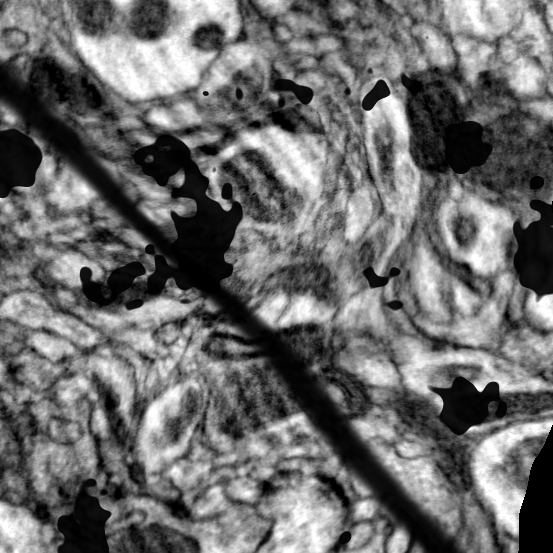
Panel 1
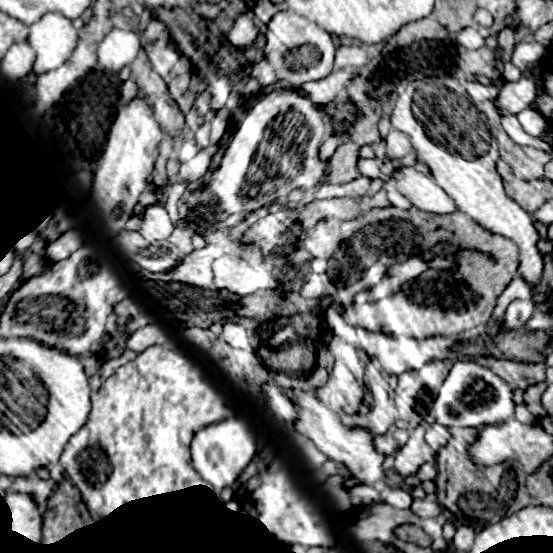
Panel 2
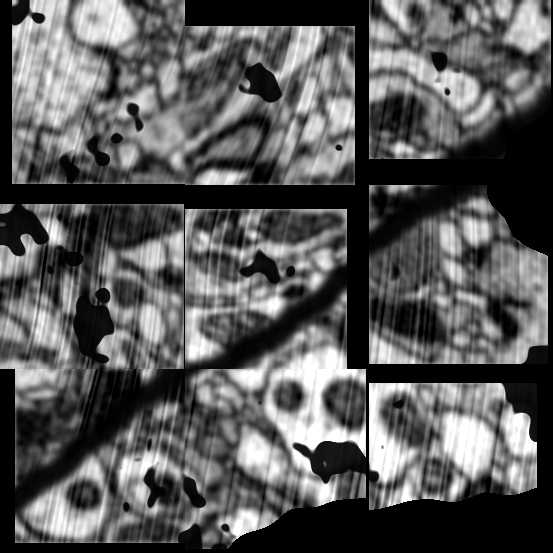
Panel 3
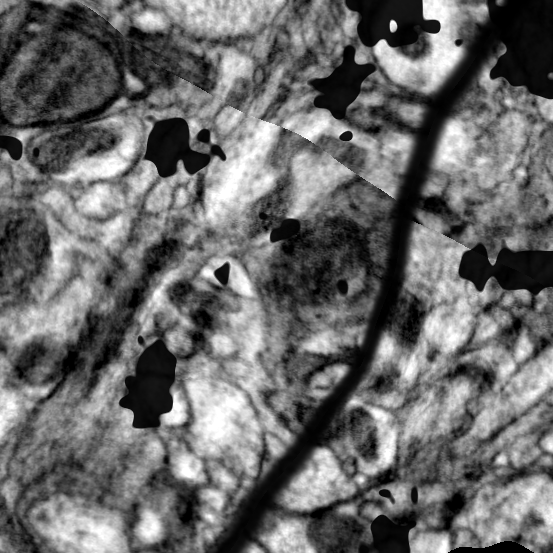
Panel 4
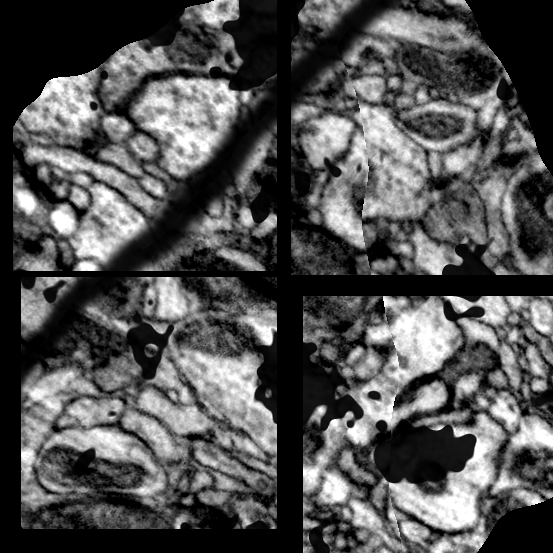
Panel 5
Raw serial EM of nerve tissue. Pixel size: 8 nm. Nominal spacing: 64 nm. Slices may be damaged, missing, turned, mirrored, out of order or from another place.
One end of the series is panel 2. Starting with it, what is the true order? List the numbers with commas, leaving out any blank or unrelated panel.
2, 3, 1, 4, 5

